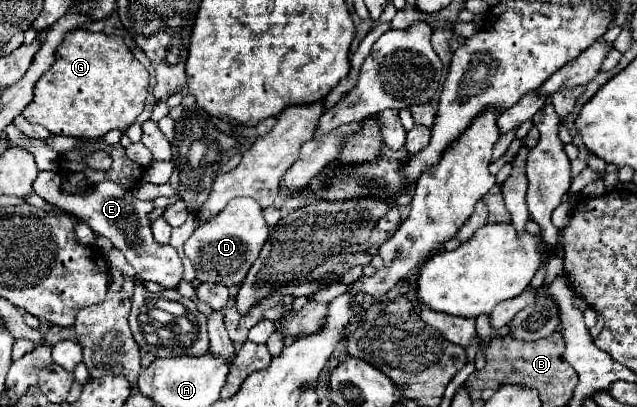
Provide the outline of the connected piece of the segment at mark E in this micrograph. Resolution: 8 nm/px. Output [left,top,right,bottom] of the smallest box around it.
[33,172,183,288]

